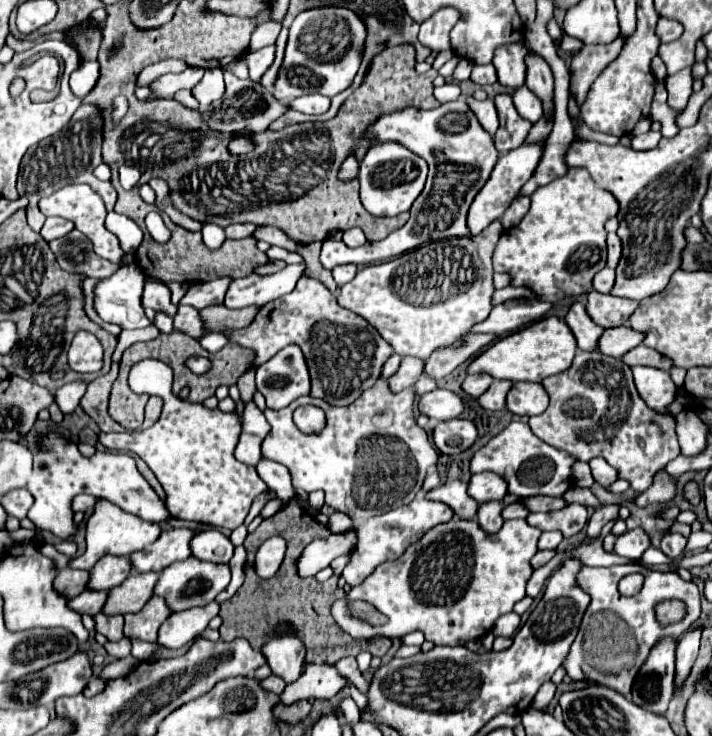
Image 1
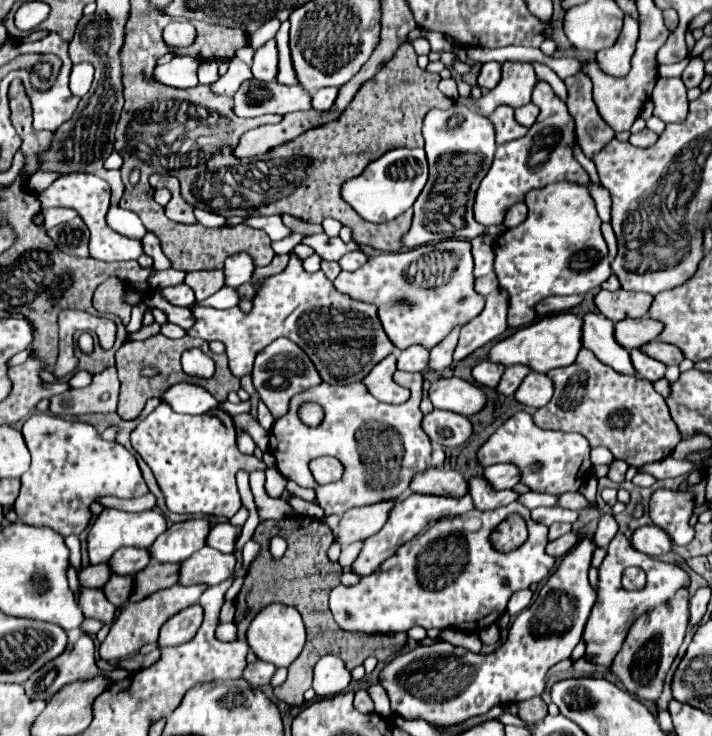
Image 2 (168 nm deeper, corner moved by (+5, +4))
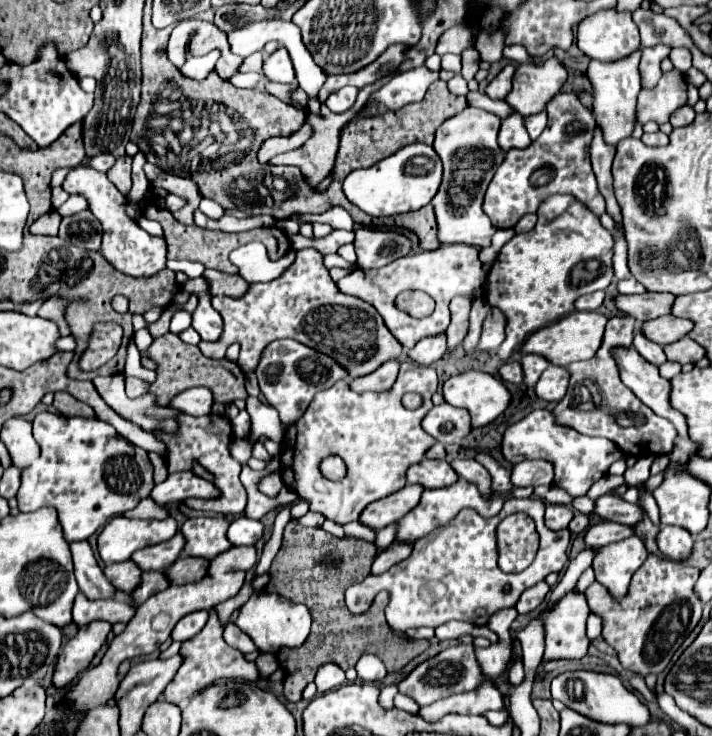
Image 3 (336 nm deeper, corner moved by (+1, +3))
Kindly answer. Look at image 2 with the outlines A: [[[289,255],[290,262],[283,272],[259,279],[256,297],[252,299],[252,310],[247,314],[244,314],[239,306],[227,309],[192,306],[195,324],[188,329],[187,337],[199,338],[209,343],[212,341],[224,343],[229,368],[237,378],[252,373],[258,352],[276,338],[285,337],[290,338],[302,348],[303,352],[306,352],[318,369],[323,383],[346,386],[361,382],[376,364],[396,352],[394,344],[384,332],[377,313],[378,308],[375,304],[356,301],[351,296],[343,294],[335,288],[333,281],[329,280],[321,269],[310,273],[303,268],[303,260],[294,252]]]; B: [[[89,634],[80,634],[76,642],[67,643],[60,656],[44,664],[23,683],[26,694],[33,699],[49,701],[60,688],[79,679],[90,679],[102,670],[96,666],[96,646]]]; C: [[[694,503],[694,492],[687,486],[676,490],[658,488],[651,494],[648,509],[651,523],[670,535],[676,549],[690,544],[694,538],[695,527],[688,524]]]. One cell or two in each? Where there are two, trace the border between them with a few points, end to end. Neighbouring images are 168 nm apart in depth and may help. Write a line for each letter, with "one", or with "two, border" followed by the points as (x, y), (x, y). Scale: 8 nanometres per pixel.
A: one
B: one
C: one

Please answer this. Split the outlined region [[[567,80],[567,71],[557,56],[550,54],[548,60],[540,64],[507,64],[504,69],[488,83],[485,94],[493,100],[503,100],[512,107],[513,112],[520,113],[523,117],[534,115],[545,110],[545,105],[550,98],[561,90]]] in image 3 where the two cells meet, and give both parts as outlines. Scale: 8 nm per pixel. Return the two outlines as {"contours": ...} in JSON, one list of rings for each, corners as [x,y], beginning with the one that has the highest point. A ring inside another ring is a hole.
{"contours":[[[[553,54],[542,65],[517,64],[512,89],[503,101],[523,117],[534,115],[545,110],[545,105],[558,94],[566,80],[566,68]]],[[[513,62],[507,64],[504,69],[488,83],[485,88],[485,94],[493,100],[503,100],[506,94],[512,89],[512,79],[515,72],[515,64]]]]}

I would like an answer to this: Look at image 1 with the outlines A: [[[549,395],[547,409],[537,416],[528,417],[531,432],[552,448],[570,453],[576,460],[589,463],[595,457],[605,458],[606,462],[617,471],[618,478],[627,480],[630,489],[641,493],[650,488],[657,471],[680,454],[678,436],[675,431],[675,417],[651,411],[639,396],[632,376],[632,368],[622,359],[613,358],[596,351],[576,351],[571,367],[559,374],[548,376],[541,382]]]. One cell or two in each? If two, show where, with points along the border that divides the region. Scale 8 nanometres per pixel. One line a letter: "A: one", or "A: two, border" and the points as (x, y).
A: one

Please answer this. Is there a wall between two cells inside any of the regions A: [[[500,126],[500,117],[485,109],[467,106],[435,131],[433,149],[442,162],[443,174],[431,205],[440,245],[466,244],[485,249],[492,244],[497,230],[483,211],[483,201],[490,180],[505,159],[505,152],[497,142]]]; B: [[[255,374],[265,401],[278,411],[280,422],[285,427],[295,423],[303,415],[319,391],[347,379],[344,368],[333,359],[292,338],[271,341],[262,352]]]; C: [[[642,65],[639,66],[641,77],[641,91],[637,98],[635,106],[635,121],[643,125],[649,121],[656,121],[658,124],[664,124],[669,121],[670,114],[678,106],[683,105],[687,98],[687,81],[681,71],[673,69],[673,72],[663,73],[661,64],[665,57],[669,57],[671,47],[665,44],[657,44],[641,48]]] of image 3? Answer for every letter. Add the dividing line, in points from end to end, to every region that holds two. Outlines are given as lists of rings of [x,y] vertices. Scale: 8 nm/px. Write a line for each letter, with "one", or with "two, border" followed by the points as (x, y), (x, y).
A: one
B: one
C: two, border (663, 73), (653, 88), (641, 90)

